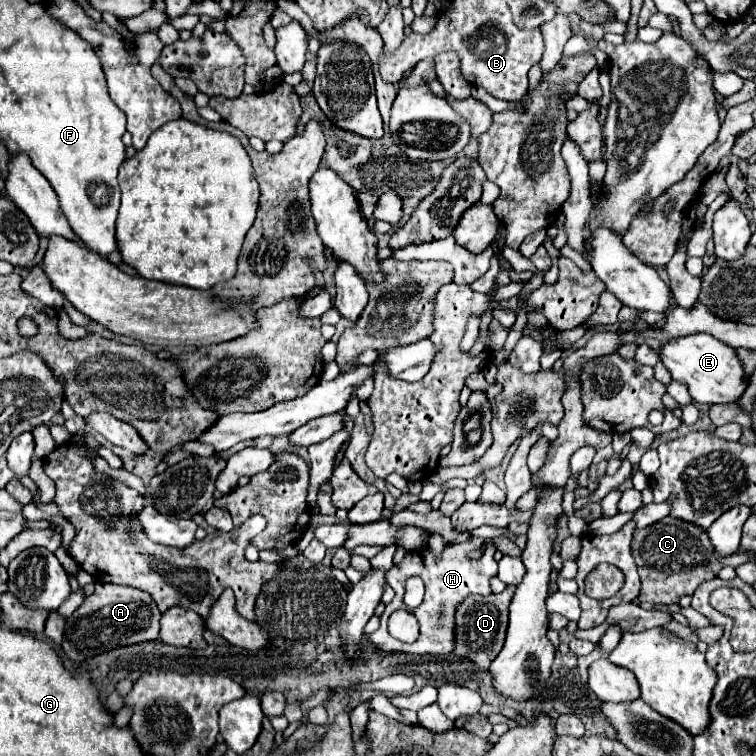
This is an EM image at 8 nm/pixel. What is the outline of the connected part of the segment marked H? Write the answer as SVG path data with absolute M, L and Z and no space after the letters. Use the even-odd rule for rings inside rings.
M474 538L472 542L464 542L464 544L450 544L442 558L440 560L434 560L432 558L432 552L428 548L424 550L418 550L418 552L412 552L410 556L406 554L402 564L400 566L392 566L388 570L388 576L386 576L386 582L394 588L396 596L390 604L386 604L386 610L384 614L380 616L382 622L380 622L380 628L370 634L370 642L380 646L382 650L388 650L388 652L408 652L408 654L450 654L452 648L454 648L454 612L456 612L456 606L468 596L468 594L482 594L482 596L488 596L490 594L490 584L488 580L496 574L498 570L498 562L494 560L494 552L496 548L494 546L486 546L482 556L480 558L470 558L470 552L472 550L480 550L484 548L484 538ZM408 576L420 576L426 584L426 596L424 596L424 602L412 610L412 614L418 618L420 622L420 636L416 642L412 644L404 644L404 642L398 642L396 638L390 638L388 630L386 630L386 624L388 624L388 616L398 610L398 608L406 608L404 604L404 592L406 592L406 578Z

